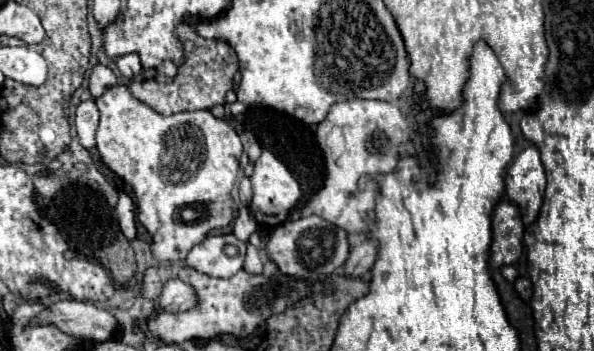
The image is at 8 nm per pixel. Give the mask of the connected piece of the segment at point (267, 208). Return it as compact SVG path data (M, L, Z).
M263 150L259 160L255 162L255 170L251 176L251 186L253 186L253 200L251 200L251 214L255 220L263 226L277 226L285 222L297 200L301 198L301 188L299 182L291 176L285 164L281 164L269 150Z

